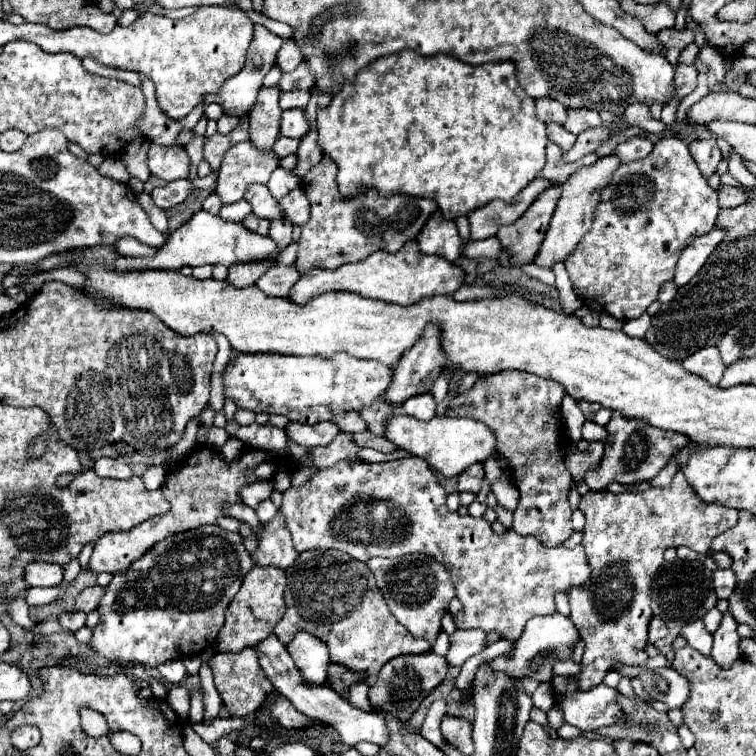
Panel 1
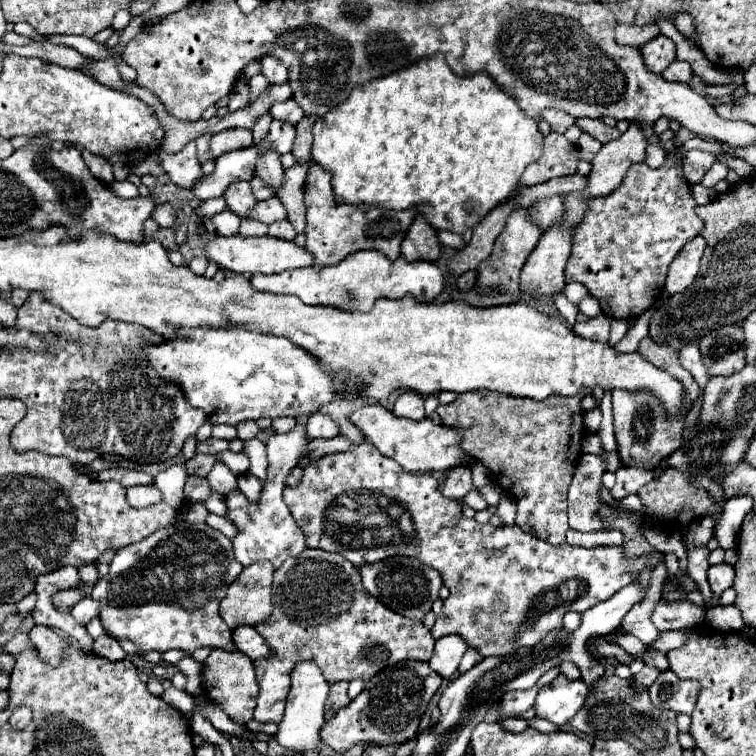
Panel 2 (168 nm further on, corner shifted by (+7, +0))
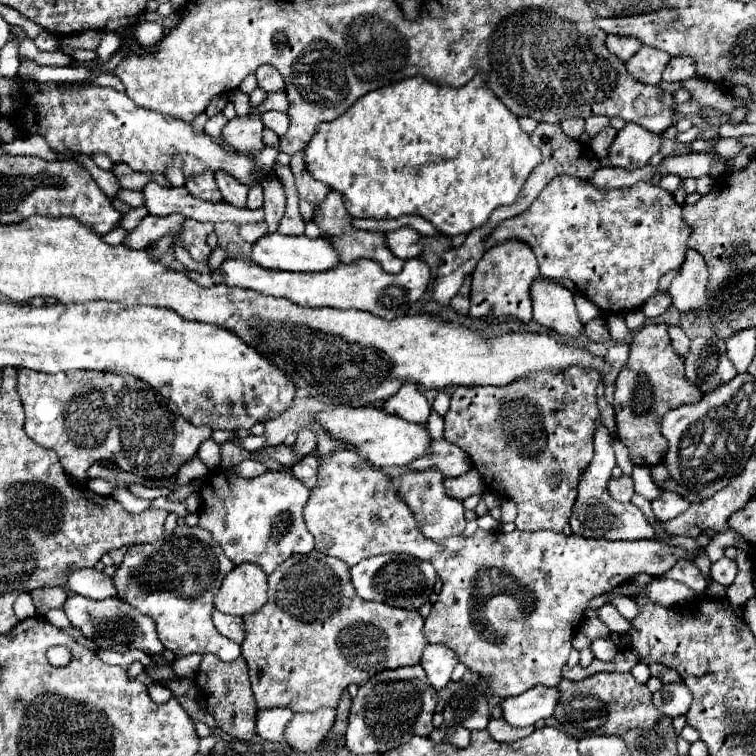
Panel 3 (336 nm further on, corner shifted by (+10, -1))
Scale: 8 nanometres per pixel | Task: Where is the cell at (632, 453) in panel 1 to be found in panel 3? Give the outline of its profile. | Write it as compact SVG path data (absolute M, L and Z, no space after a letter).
M666 324L642 326L630 344L628 364L616 378L614 390L614 414L616 434L630 452L630 460L636 466L656 466L664 460L668 440L660 432L660 420L666 412L680 408L682 404L694 404L702 398L702 390L692 384L684 374L684 360L672 350Z

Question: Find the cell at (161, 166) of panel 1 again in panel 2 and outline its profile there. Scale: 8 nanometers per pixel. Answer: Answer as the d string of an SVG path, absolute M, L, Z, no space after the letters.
M189 141L187 147L183 147L177 155L163 155L161 159L165 173L171 177L171 181L183 189L191 189L195 181L203 177L201 161L197 159L197 145L195 141Z

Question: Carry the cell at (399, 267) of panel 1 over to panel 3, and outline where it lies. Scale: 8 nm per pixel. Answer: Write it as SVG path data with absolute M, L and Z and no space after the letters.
M410 258L404 262L404 268L398 274L388 274L382 270L378 262L358 260L352 264L338 264L326 272L280 272L280 270L264 270L260 266L252 266L248 260L224 260L222 266L212 272L214 280L228 286L244 286L258 290L268 296L280 296L300 306L310 308L338 308L338 310L366 310L380 318L392 320L396 316L408 314L412 304L416 304L430 282L430 268L426 262L418 258Z

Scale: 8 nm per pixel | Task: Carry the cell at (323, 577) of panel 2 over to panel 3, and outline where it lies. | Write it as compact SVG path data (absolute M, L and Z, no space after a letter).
M312 550L310 554L300 554L288 558L284 564L280 564L270 576L268 576L268 602L256 612L244 616L244 626L246 626L246 638L242 642L242 658L248 662L250 668L250 682L252 682L252 692L256 698L258 708L292 708L294 712L312 712L320 706L330 706L336 708L342 690L346 690L350 684L366 684L372 676L376 676L380 670L388 668L400 668L400 666L414 666L422 658L422 650L426 648L428 640L422 634L424 618L420 616L418 610L400 610L394 606L384 606L382 602L368 602L360 600L352 582L350 582L350 572L344 562L332 556L324 556L318 550Z

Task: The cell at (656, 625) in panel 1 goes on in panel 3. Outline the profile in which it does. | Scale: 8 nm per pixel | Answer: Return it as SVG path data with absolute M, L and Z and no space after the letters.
M618 596L618 598L612 598L612 604L616 606L616 610L628 618L628 620L634 620L638 614L640 614L640 608L638 604L632 600L632 598L626 598L626 596Z

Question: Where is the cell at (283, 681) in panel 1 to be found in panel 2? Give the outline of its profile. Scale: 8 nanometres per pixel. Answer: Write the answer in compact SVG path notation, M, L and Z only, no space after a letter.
M241 625L233 629L233 643L241 653L249 655L253 661L271 655L271 647L263 641L259 633L255 633L255 627L249 625Z

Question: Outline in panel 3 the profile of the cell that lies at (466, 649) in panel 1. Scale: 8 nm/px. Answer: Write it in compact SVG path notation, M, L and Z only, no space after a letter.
M428 644L424 648L424 656L422 656L420 664L428 674L428 682L432 684L432 688L440 690L450 682L450 674L454 670L454 666L458 664L458 658L456 658L456 654L452 654L452 650L448 646Z

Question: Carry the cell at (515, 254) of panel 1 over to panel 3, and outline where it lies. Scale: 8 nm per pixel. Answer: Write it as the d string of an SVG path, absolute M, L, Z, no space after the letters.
M502 242L486 250L482 260L472 272L472 292L470 292L470 316L472 318L520 318L522 322L532 320L532 302L530 302L530 284L538 276L536 256L532 248L524 242Z

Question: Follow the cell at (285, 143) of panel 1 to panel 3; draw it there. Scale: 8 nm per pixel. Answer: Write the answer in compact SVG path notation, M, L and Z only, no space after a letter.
M304 150L296 152L292 156L290 168L294 172L296 188L298 188L298 196L300 196L300 214L304 220L312 220L314 208L324 200L324 196L330 192L330 188L324 182L318 182L312 178L312 174L308 172L306 162L304 162Z

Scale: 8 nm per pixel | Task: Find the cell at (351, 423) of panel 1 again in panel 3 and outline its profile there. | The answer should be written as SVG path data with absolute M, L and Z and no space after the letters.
M302 428L298 432L298 438L296 438L296 444L294 444L294 450L298 456L306 456L312 452L312 448L316 448L318 444L318 436L310 430L310 428Z

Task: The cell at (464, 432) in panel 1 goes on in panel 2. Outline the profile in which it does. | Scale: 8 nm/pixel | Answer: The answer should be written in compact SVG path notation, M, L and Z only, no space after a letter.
M373 403L357 409L351 413L351 423L361 429L361 433L387 457L397 461L401 469L407 469L409 473L427 473L427 471L449 471L451 467L457 467L465 451L459 447L461 433L447 427L447 425L435 425L431 419L423 421L409 421L395 417L385 407Z

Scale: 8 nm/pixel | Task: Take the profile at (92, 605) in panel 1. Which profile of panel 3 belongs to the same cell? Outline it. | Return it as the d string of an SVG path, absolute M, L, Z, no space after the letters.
M56 586L56 588L44 588L44 590L34 590L32 592L32 600L34 600L34 606L42 612L48 612L52 608L62 608L64 602L68 598L68 590L62 588L62 586Z

